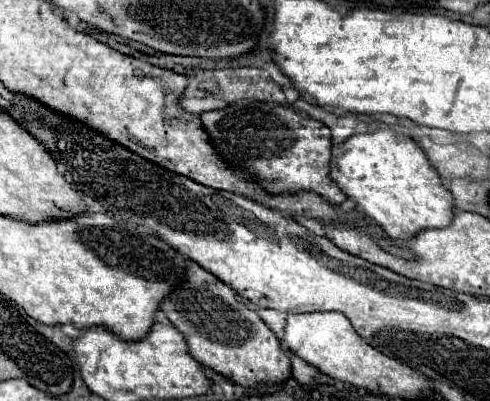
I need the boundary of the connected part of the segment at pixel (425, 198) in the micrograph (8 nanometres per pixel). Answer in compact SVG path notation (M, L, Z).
M379 129L375 133L353 135L345 143L333 147L331 159L331 179L337 187L349 197L355 199L357 211L361 211L367 219L377 223L391 239L411 239L415 233L431 227L447 227L453 217L453 199L451 191L443 187L437 171L429 165L425 153L409 135L401 135L393 129Z

